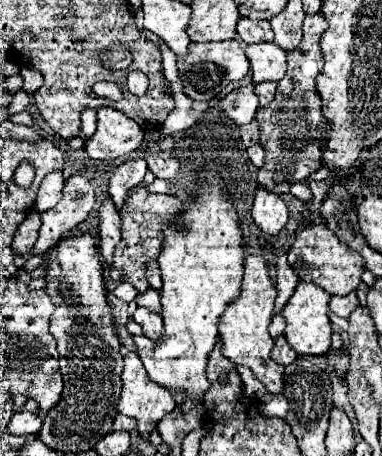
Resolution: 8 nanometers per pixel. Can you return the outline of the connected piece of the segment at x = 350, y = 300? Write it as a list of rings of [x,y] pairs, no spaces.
[[[350,292],[346,296],[336,296],[330,300],[330,310],[340,316],[340,318],[350,318],[350,314],[358,308],[358,298],[356,298],[356,292]]]

